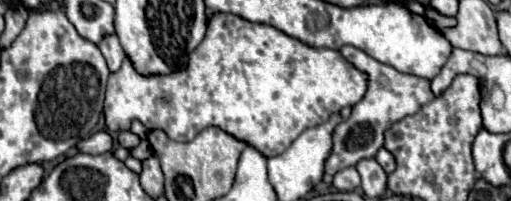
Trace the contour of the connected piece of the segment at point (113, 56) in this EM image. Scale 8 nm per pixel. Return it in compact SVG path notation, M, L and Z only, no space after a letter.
M114 33L110 37L104 37L98 47L100 47L100 51L102 51L102 55L108 63L108 69L116 71L122 65L122 59L124 59L124 49L122 49L118 37Z

